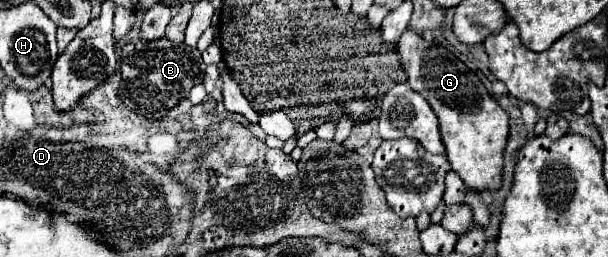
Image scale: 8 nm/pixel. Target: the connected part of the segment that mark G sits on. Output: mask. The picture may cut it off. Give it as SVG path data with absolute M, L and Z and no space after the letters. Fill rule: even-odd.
M407 29L397 43L397 55L399 55L399 61L405 69L405 73L407 73L407 85L413 87L413 91L421 93L429 101L429 105L433 107L435 115L439 117L439 131L441 131L441 139L445 143L445 151L447 151L447 159L451 163L451 169L463 179L463 183L469 189L475 189L475 191L497 189L501 183L501 165L503 165L501 155L505 149L507 135L509 135L507 113L487 93L487 89L479 81L479 77L463 61L459 61L453 53L449 53L445 45L425 41L419 33Z

